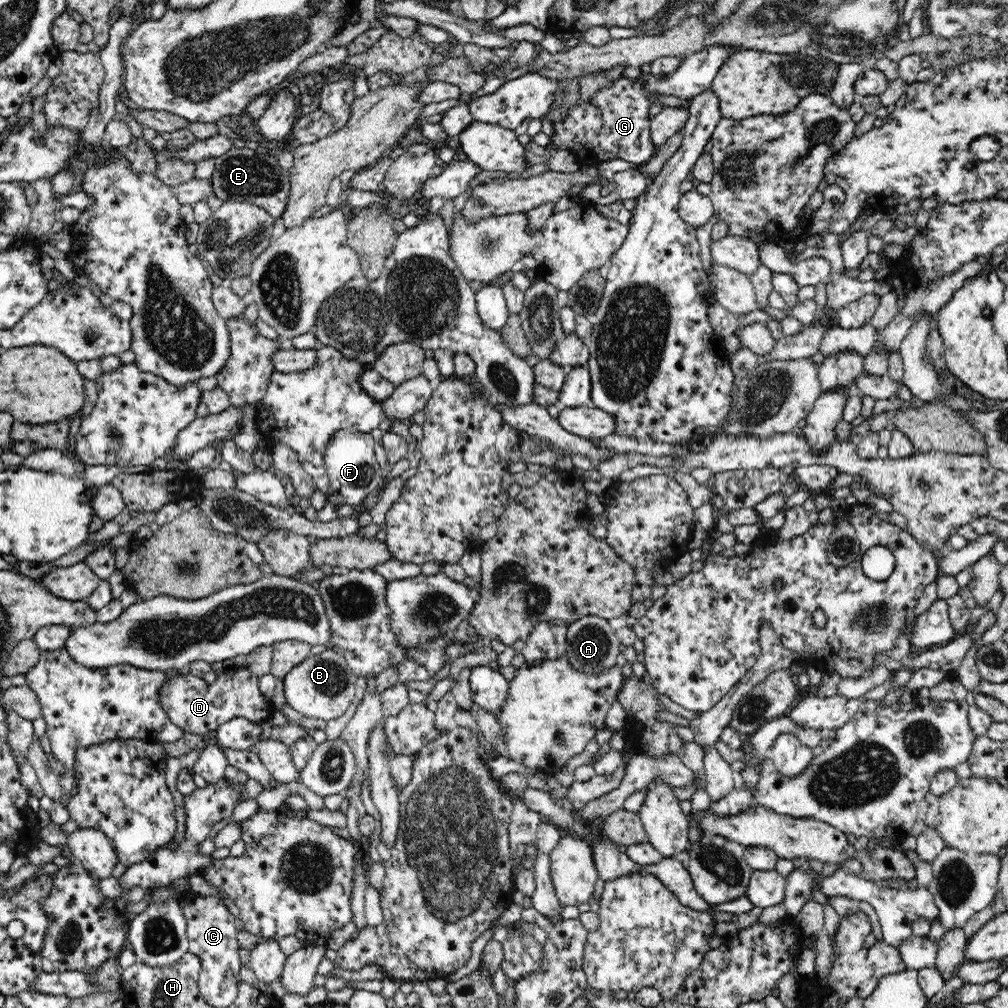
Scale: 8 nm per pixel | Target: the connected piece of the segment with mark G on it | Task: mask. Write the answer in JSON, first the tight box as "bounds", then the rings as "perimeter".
{"bounds":[544,45,735,167],"perimeter":[[[722,45],[711,46],[706,50],[681,58],[678,68],[670,74],[656,76],[641,71],[638,78],[620,76],[614,78],[608,86],[594,90],[594,96],[580,100],[572,106],[566,106],[562,120],[552,120],[553,133],[549,136],[550,145],[544,147],[550,151],[567,150],[572,152],[578,165],[598,167],[603,161],[622,159],[639,167],[653,159],[655,144],[650,138],[650,107],[658,96],[677,96],[691,101],[694,97],[710,89],[718,68],[730,56],[735,48]]]}

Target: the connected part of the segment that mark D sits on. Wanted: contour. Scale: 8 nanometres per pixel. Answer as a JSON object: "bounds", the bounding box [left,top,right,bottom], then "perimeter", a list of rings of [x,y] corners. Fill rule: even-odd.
{"bounds":[162,665,275,737],"perimeter":[[[236,665],[218,675],[212,684],[207,684],[191,673],[172,678],[162,687],[162,707],[177,727],[203,737],[210,737],[221,724],[235,717],[263,723],[275,714],[272,704],[262,697],[259,678],[246,666]]]}

